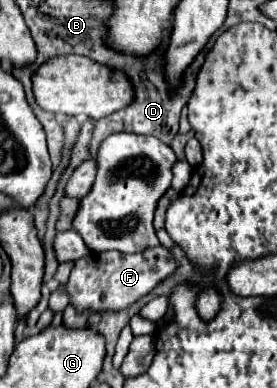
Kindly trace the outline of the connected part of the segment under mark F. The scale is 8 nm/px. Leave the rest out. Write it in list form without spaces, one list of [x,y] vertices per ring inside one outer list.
[[[164,245],[158,247],[150,247],[144,249],[140,253],[132,253],[132,255],[124,255],[124,253],[116,253],[116,251],[108,251],[108,253],[90,253],[88,257],[82,257],[80,261],[74,261],[74,267],[70,271],[68,281],[64,283],[64,291],[70,297],[70,305],[82,313],[82,311],[92,311],[92,313],[104,313],[104,311],[122,311],[132,307],[138,299],[142,299],[144,295],[148,295],[156,285],[160,285],[164,279],[168,279],[178,267],[178,261],[174,259],[172,251],[166,249]]]

